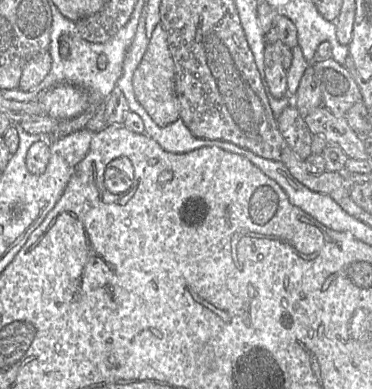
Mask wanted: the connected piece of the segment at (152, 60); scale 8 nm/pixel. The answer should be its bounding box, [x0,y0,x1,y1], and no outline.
[132,22,180,127]

